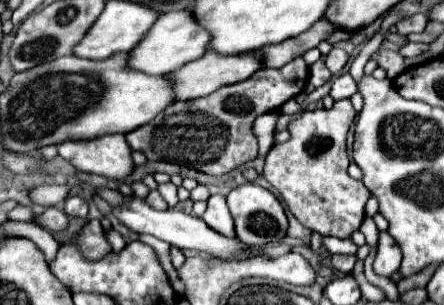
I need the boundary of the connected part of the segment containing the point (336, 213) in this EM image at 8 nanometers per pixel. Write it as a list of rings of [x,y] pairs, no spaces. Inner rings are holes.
[[[348,99],[336,101],[332,109],[304,111],[288,125],[292,135],[290,141],[278,143],[270,149],[262,173],[266,181],[278,189],[292,215],[304,227],[338,239],[348,239],[358,231],[364,219],[364,205],[370,199],[370,191],[364,183],[352,179],[346,171],[350,163],[346,155],[346,135],[354,115],[356,111]],[[322,119],[326,119],[326,123]]]

